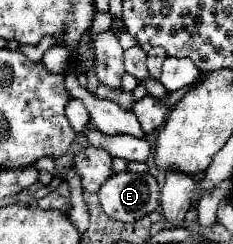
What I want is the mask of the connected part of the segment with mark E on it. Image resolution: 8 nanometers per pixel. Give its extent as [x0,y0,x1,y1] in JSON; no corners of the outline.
[101,173,159,221]

